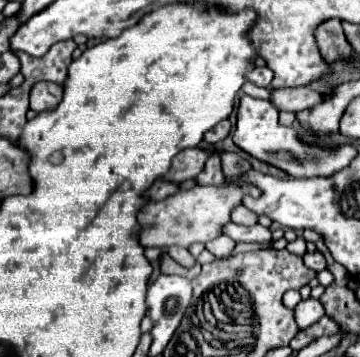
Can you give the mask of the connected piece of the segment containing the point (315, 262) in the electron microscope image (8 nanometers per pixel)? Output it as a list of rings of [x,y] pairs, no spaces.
[[[318,251],[318,253],[306,253],[304,255],[304,265],[308,265],[312,271],[322,271],[326,269],[326,261],[324,261],[324,255]]]

